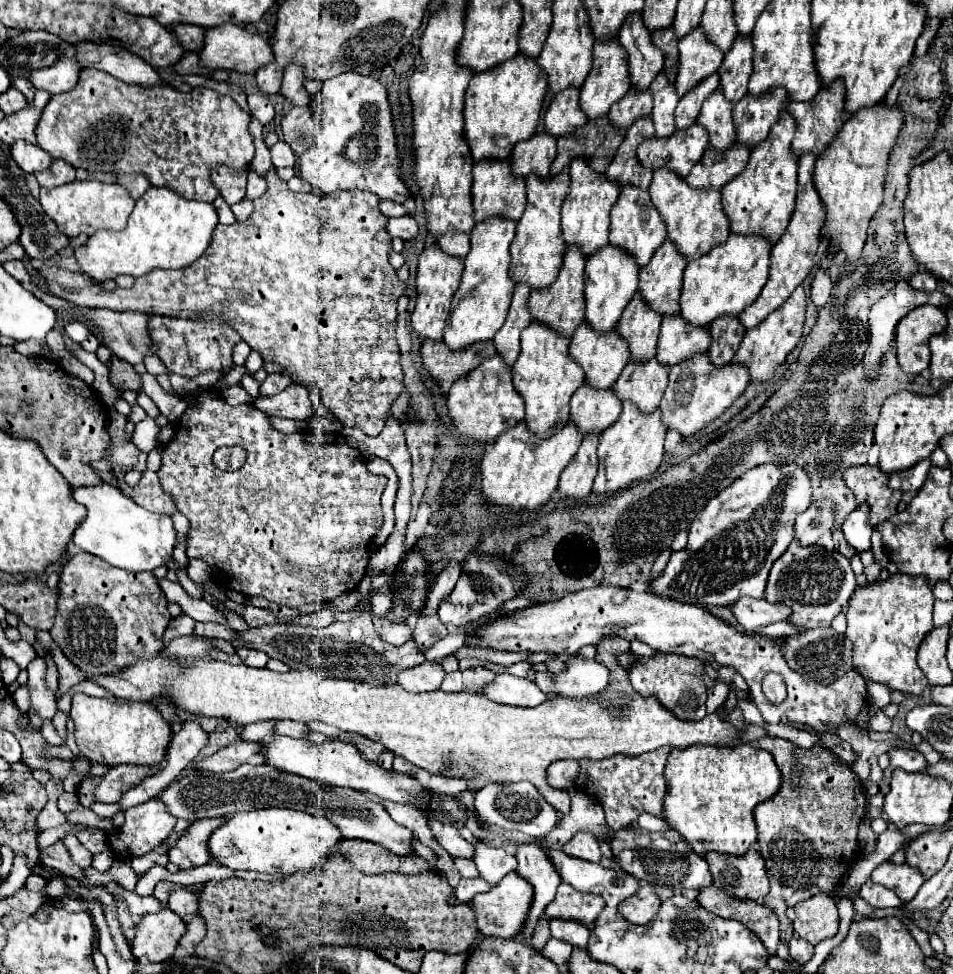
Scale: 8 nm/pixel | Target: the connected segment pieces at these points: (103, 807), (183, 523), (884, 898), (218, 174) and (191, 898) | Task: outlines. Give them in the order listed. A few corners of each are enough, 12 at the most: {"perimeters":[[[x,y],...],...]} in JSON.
{"perimeters":[[[94,802],[90,808],[101,818],[120,811],[116,803]],[[181,513],[171,515],[179,539],[177,545],[187,537],[189,521]],[[867,881],[859,897],[871,907],[899,907],[889,889]],[[249,169],[213,171],[221,197],[233,205],[245,197]],[[185,889],[169,897],[169,907],[185,917],[197,911],[199,897]]]}

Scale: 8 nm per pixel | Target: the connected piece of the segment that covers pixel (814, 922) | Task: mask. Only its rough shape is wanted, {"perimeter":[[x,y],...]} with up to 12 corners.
{"perimeter":[[837,903],[795,905],[795,935],[811,945],[837,935]]}

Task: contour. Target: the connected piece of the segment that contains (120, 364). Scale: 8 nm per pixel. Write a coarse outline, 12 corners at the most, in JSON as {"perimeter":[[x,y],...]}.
{"perimeter":[[111,357],[109,381],[117,391],[139,391],[133,365]]}

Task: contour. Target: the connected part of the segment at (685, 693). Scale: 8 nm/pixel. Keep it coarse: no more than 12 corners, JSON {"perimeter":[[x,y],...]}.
{"perimeter":[[657,653],[629,671],[633,689],[677,719],[703,719],[703,661]]}

